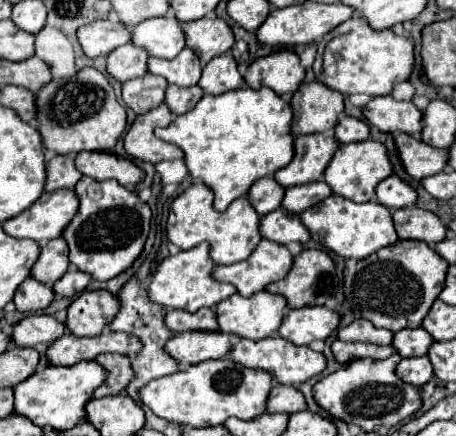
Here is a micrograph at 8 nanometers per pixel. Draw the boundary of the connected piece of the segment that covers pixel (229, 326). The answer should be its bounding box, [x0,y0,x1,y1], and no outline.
[215,291,287,341]

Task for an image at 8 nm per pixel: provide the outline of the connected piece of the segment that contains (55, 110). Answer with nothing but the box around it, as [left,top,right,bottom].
[37,67,127,155]

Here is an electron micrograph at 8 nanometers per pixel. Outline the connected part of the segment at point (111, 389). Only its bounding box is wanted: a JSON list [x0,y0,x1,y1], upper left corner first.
[95,353,133,397]

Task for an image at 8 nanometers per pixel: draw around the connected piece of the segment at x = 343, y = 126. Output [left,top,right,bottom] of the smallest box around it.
[335,113,369,143]

